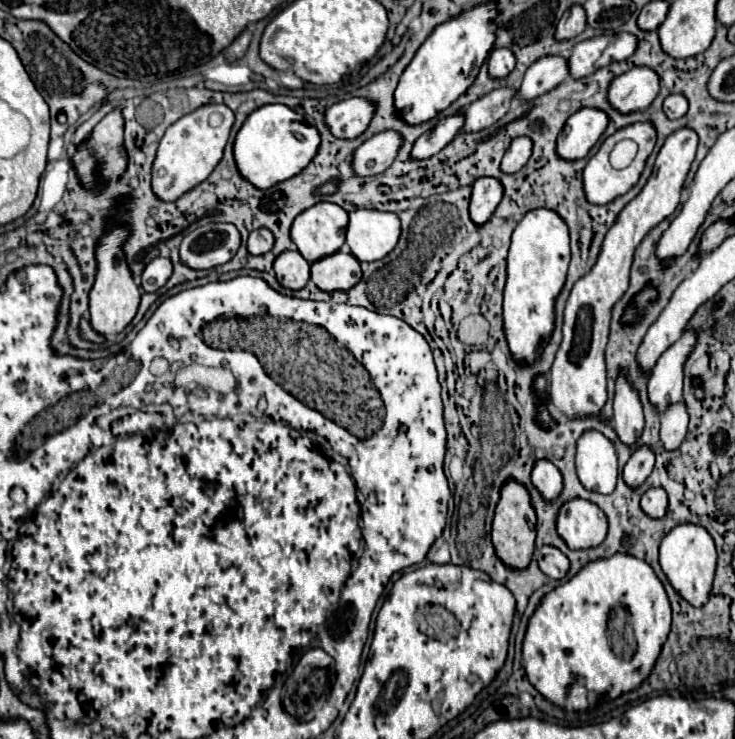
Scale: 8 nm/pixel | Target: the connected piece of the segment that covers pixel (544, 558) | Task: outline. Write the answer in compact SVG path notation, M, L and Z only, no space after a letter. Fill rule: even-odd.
M543 546L543 548L539 548L539 550L535 552L535 560L537 560L539 568L541 568L547 576L557 578L557 580L563 578L563 576L567 574L567 570L569 570L567 558L565 558L557 548L553 548L553 546Z

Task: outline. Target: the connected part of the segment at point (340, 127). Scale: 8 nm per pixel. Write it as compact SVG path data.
M349 98L325 112L325 122L337 138L361 136L375 116L377 106L367 98Z

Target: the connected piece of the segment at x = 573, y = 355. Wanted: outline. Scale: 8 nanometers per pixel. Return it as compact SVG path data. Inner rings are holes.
M687 126L675 130L665 140L665 144L657 154L653 174L649 176L647 184L643 186L639 196L623 208L617 222L607 232L597 264L589 274L585 274L573 286L571 296L565 304L563 342L551 366L551 388L549 388L551 416L563 416L563 418L589 416L589 414L597 414L603 408L607 400L605 346L609 338L611 310L629 288L629 270L631 270L635 248L653 226L669 218L679 206L683 182L695 158L697 144L699 144L697 132Z

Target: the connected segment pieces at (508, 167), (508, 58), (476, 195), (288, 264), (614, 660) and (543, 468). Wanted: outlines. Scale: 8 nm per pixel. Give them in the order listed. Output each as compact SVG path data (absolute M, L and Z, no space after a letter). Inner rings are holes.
M517 136L517 138L511 142L511 146L509 146L509 150L505 152L505 156L503 156L501 170L503 170L503 172L509 172L509 174L521 170L521 168L525 166L525 162L529 160L531 150L533 150L533 140L531 140L529 136Z
M495 48L489 54L489 74L493 78L505 78L515 68L515 54L509 48Z
M483 176L475 180L473 184L473 196L471 196L471 220L475 224L485 224L491 214L495 212L497 204L503 198L503 184L501 180L493 176Z
M287 250L279 254L273 264L273 270L277 280L291 290L303 288L309 280L309 262L297 250Z
M629 554L597 558L585 564L571 580L545 594L529 618L523 638L527 678L547 700L565 710L585 710L589 706L589 690L617 698L623 692L635 690L649 676L671 623L665 588L645 560ZM615 606L623 606L637 620L639 632L635 632L635 642L627 638L625 654L617 654L611 644L609 616Z
M547 458L535 462L533 472L531 472L531 482L547 500L555 500L559 496L559 490L563 488L559 468Z

